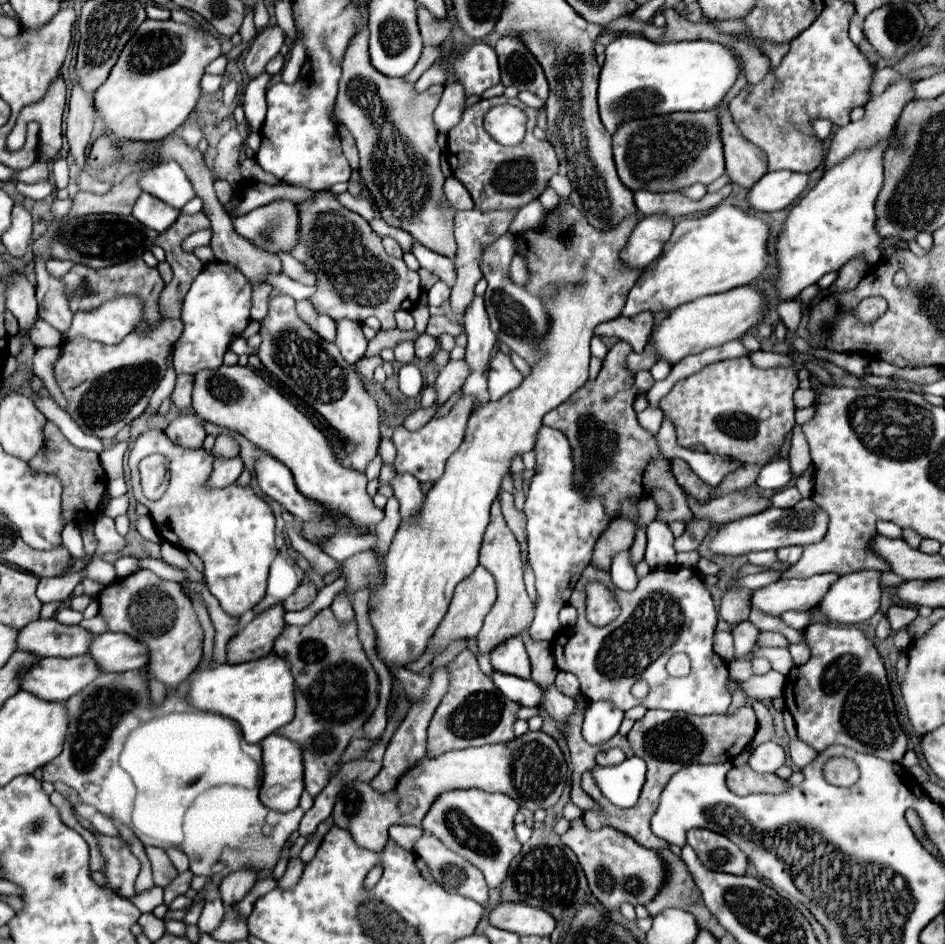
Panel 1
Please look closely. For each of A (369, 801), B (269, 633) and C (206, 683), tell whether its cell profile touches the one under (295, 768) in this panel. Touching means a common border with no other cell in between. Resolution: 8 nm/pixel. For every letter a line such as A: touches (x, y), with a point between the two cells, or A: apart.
A: apart
B: apart
C: touches (267, 735)

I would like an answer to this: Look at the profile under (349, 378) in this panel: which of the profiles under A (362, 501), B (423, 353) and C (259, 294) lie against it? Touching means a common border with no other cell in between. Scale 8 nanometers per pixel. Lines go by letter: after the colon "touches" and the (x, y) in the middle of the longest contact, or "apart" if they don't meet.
A: touches (350, 467)
B: apart
C: touches (268, 306)

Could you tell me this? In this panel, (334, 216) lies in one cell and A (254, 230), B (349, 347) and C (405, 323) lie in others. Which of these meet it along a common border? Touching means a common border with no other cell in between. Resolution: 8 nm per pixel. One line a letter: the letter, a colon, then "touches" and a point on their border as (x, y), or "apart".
A: touches (300, 228)
B: touches (350, 319)
C: touches (396, 311)

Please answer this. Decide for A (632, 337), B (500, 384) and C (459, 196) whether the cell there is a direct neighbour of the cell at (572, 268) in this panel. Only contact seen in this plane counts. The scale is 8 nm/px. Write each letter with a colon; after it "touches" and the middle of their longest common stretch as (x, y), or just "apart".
A: touches (605, 321)
B: touches (508, 391)
C: apart

